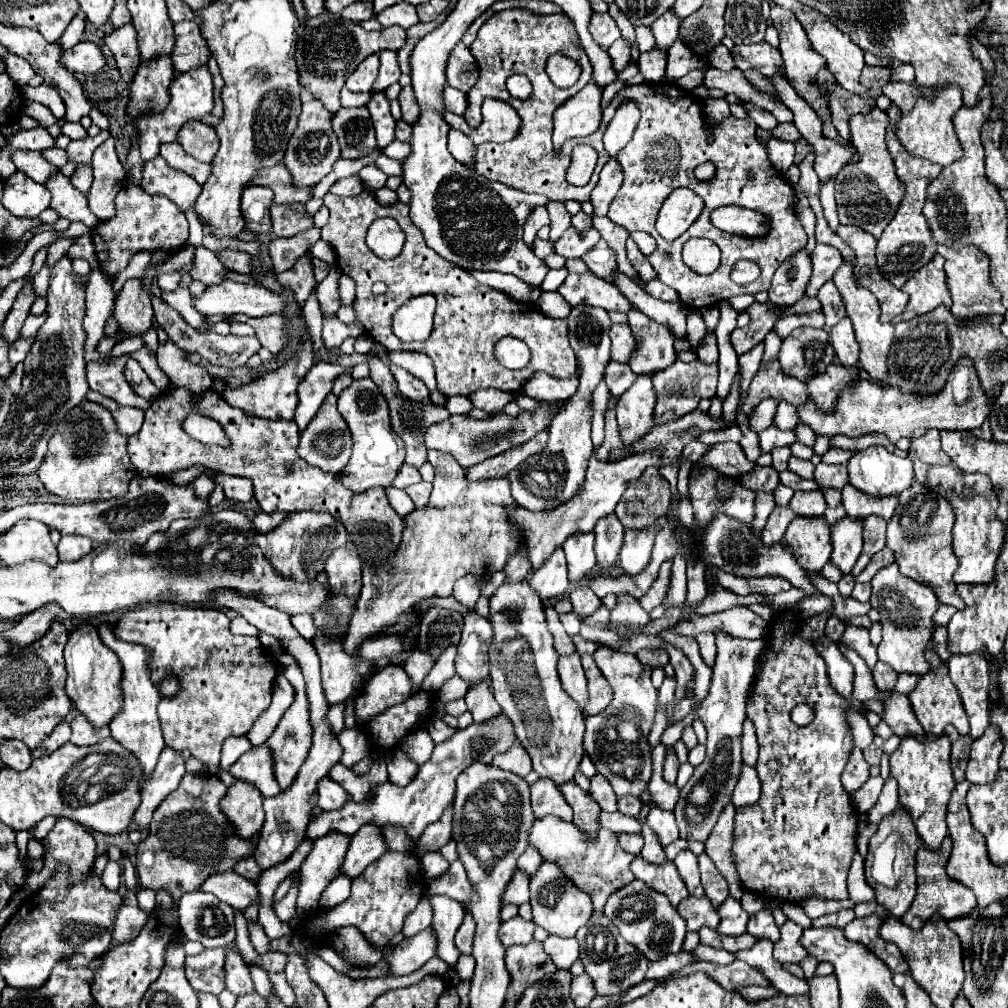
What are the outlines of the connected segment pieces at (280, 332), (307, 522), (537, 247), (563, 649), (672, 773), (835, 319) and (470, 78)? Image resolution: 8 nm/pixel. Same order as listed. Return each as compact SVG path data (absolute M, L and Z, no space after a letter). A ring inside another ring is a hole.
M270 314L262 318L250 318L250 316L220 316L230 322L244 322L254 328L260 344L268 348L272 354L278 354L286 346L286 330L284 330L284 318L280 314Z
M292 512L268 534L256 534L254 542L262 548L262 554L270 560L272 568L286 578L294 580L314 580L324 568L324 558L338 546L350 542L346 526L330 516L328 512Z
M536 238L536 242L534 242L534 254L538 256L538 258L546 258L546 256L550 256L554 252L554 244L548 240L548 242L544 242L544 240L540 240L540 238Z
M552 604L546 606L546 622L548 622L548 628L554 636L554 648L558 650L558 654L572 654L576 648L574 648L570 636L566 636L566 630L562 628L562 624L558 620L558 614L556 614Z
M668 748L666 760L664 760L664 780L666 780L666 782L670 782L670 784L672 784L672 782L676 782L678 766L680 766L680 762L678 762L678 758L676 758L674 750L672 750L672 748Z
M832 280L826 282L820 288L820 292L818 292L816 298L822 302L822 310L826 314L826 330L830 330L832 326L836 326L846 316L842 296L840 296L840 292L838 292L838 288L836 288L836 284Z
M458 42L458 48L452 50L446 70L448 86L462 92L468 92L478 80L478 66L474 66L474 56L470 54L470 48L466 48L462 42Z

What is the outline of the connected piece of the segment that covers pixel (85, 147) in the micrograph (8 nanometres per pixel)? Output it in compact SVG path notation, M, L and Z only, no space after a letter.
M102 130L98 136L94 136L94 138L84 138L84 140L72 140L70 144L68 144L68 148L66 148L66 152L68 152L68 158L70 158L70 162L60 170L64 176L72 176L72 172L74 172L74 168L76 168L76 164L90 164L90 158L92 158L92 152L104 142L104 140L108 140L110 138L110 132L108 130Z

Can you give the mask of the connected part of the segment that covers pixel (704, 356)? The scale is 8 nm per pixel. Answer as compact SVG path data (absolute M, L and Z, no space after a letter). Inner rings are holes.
M708 331L706 338L700 344L700 348L698 348L698 358L702 360L702 362L706 362L706 364L713 364L718 361L719 352L717 346L717 340L714 332Z

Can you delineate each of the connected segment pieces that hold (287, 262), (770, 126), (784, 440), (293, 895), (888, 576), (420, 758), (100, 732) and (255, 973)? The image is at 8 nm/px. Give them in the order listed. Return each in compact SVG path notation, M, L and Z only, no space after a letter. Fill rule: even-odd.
M310 228L292 238L274 238L268 246L274 274L290 270L296 260L310 252L310 248L320 240L320 228Z
M746 102L746 110L748 110L750 118L752 118L760 128L764 128L764 130L774 130L774 128L778 126L778 120L774 120L774 116L770 116L770 112L758 110L758 108L754 108L754 104L750 104L750 102Z
M770 426L762 432L758 432L760 436L760 448L762 452L770 452L772 448L778 448L778 446L790 446L794 444L798 438L794 436L794 428L790 430L780 430L776 426Z
M292 872L290 874L292 886L288 890L288 894L274 904L274 912L282 922L290 922L296 916L296 898L298 898L298 880L300 880L300 872Z
M890 564L872 578L870 604L874 610L880 612L880 624L884 628L884 636L878 646L878 658L882 662L890 664L896 672L924 676L930 670L930 666L924 658L924 652L934 634L932 616L940 606L936 594L928 586L902 576L898 566Z
M418 730L410 736L406 736L400 746L408 758L421 766L430 758L430 752L434 750L436 744L434 744L434 740L430 740L430 734L426 730Z
M82 714L76 716L70 722L70 726L72 726L70 742L76 744L76 746L92 746L98 740L102 740L104 736L108 736L108 730L106 728L94 728L92 724L88 724L88 720Z
M250 966L250 976L252 976L254 988L256 988L256 992L258 992L260 996L264 996L264 998L266 998L268 994L272 994L268 974L266 974L262 968L258 968L258 966Z

